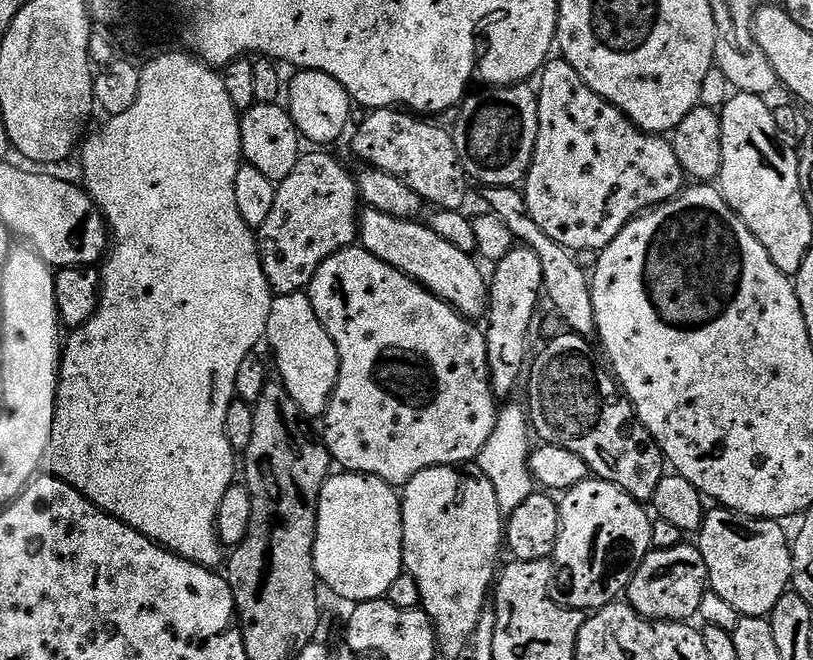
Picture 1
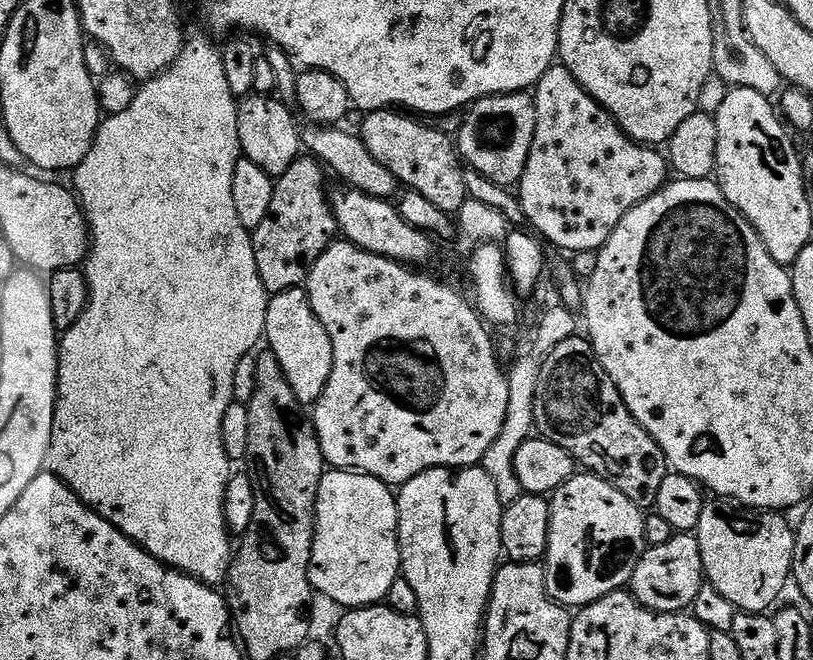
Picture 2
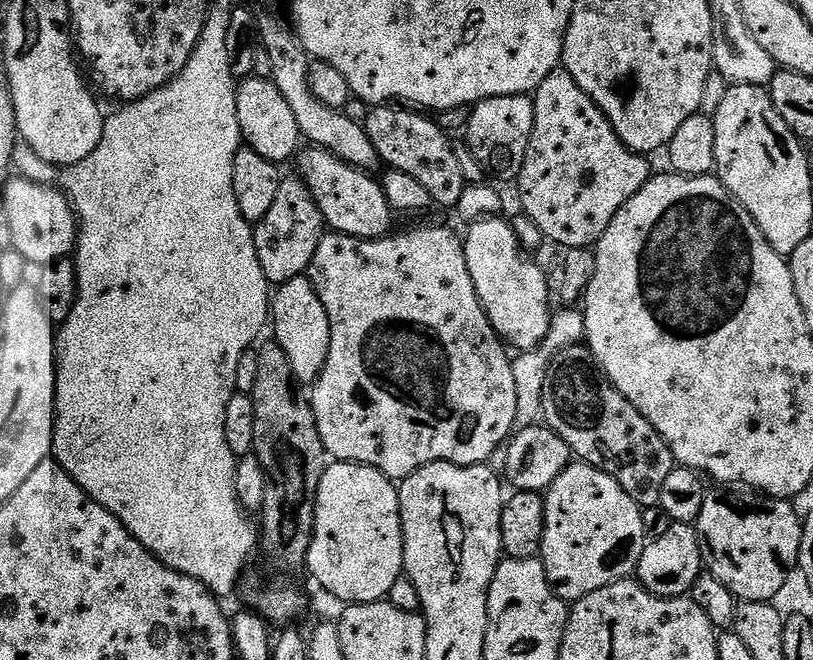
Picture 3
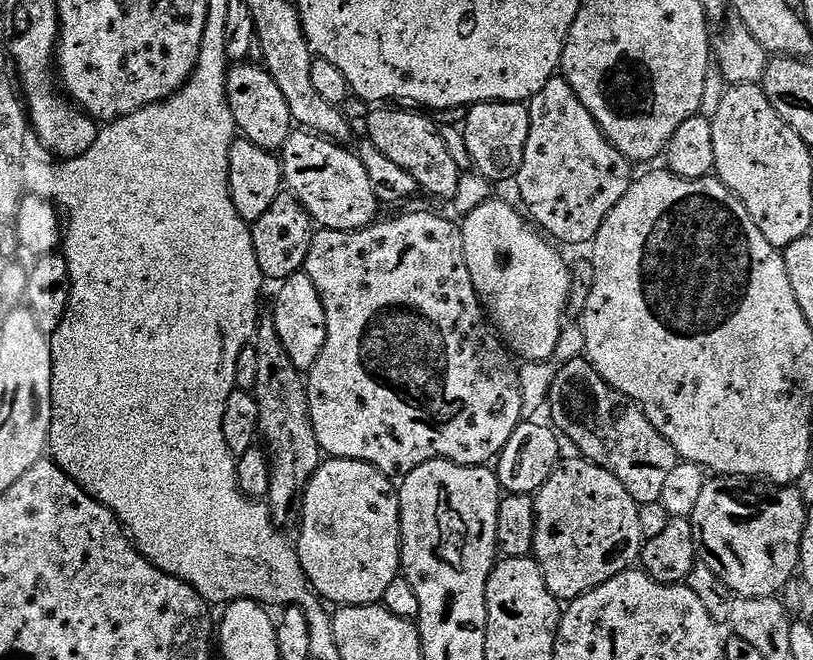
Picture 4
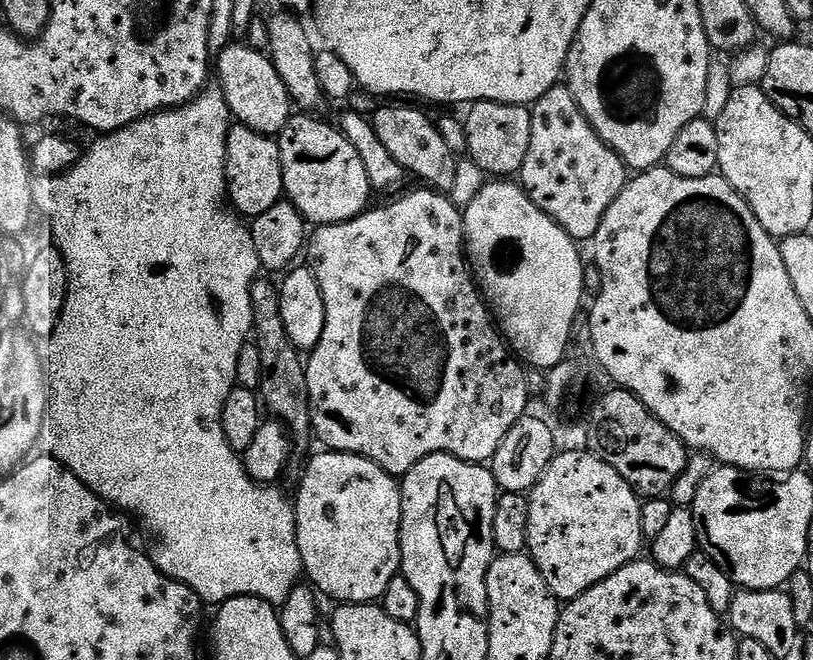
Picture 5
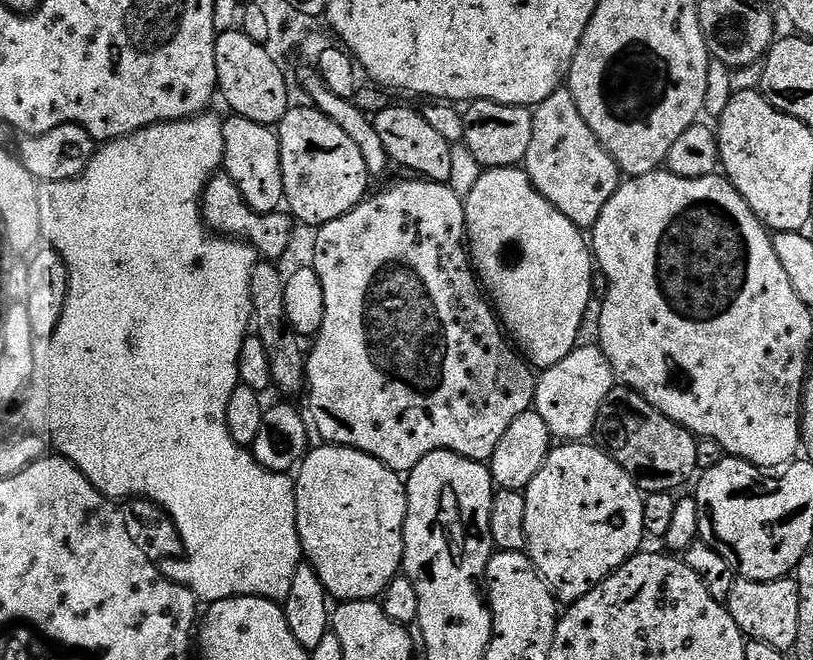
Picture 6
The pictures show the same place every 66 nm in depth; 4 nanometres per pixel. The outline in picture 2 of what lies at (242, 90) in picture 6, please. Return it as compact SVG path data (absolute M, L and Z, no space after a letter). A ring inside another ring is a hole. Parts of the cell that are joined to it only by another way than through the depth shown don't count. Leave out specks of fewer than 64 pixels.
M272 94L246 96L238 104L238 138L243 159L257 163L262 170L266 170L266 174L274 178L286 174L293 162L302 156L302 128L296 125L297 113L292 113L288 108L291 107L285 101Z

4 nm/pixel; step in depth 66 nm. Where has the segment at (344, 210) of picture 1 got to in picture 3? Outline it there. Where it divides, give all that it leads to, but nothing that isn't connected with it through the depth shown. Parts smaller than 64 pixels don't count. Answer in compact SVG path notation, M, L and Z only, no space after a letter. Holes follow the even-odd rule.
M281 179L274 206L270 206L266 218L255 224L253 234L258 261L269 285L279 286L290 282L290 278L305 275L312 264L314 250L318 250L318 242L325 234L326 225L322 214L303 180Z

